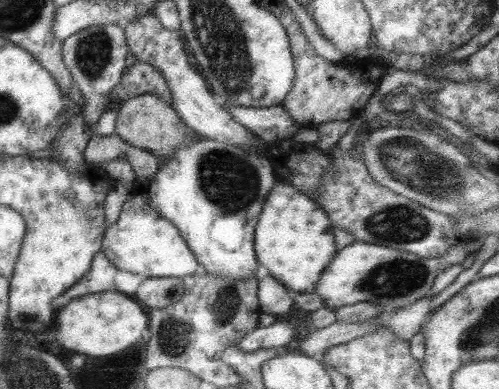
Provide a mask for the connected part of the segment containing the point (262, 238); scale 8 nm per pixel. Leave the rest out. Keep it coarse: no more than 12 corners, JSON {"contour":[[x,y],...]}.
{"contour":[[277,179],[254,229],[262,272],[313,291],[338,252],[313,198]]}

